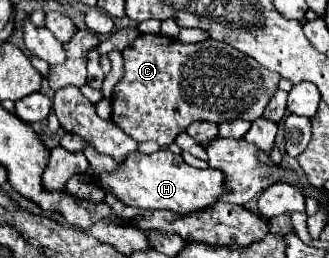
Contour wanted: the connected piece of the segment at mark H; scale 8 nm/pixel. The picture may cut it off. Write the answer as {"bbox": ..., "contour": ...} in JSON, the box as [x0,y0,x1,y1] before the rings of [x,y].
{"bbox":[96,150,228,216],"contour":[[[158,150],[154,154],[134,152],[124,160],[124,164],[118,164],[114,174],[96,176],[96,180],[100,180],[104,188],[112,188],[112,192],[128,206],[142,210],[170,210],[180,216],[204,212],[212,208],[220,196],[228,194],[222,170],[192,168],[182,160],[182,156],[176,156],[170,150]]]}

